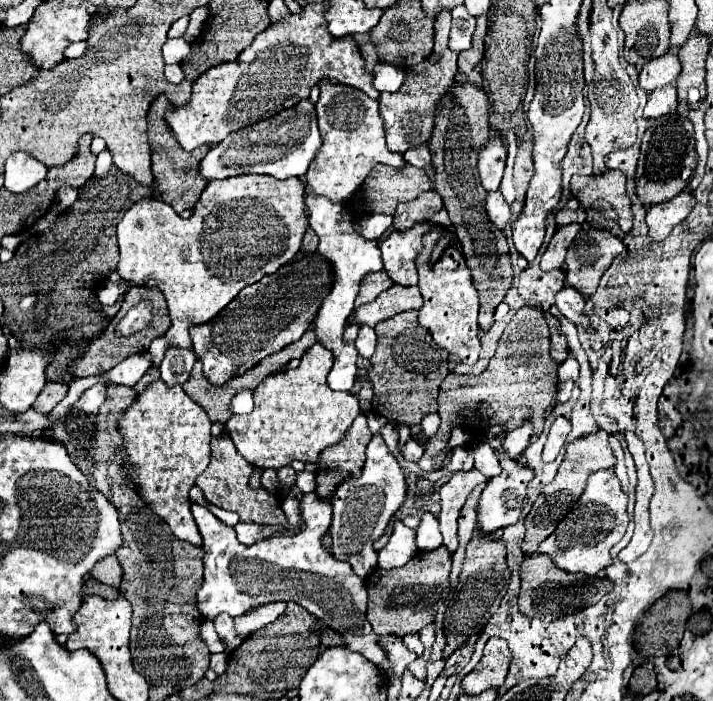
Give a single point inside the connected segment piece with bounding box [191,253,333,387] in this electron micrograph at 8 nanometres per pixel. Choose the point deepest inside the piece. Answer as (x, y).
(275, 312)

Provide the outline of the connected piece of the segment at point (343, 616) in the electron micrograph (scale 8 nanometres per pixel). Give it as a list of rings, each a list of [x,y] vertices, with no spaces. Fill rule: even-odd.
[[[307,493],[303,497],[301,503],[303,509],[303,517],[305,517],[305,527],[301,533],[297,535],[275,535],[269,539],[263,539],[251,547],[245,547],[237,541],[235,537],[235,529],[225,525],[223,521],[219,521],[209,509],[193,505],[193,517],[197,521],[199,533],[203,537],[203,551],[205,551],[205,583],[199,589],[197,595],[197,605],[199,611],[203,613],[205,619],[215,619],[219,613],[229,613],[231,617],[239,617],[245,615],[249,609],[259,607],[263,603],[271,603],[271,601],[295,601],[297,605],[305,607],[311,615],[315,615],[319,621],[323,621],[327,627],[335,629],[337,633],[343,635],[345,639],[345,647],[349,651],[357,651],[363,657],[367,657],[371,663],[379,665],[381,669],[389,669],[389,661],[385,655],[385,649],[379,645],[379,635],[373,633],[371,623],[367,621],[365,613],[367,613],[367,589],[363,579],[355,575],[355,571],[351,569],[351,565],[337,561],[329,551],[323,549],[321,545],[321,535],[327,533],[329,525],[331,525],[331,505],[323,503],[317,499],[315,493]]]

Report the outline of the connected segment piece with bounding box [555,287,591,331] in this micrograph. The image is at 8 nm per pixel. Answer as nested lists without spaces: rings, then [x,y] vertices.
[[[563,287],[557,297],[557,307],[559,311],[569,319],[573,321],[577,327],[583,327],[585,331],[591,331],[591,321],[587,319],[585,315],[585,299],[581,297],[581,293],[573,287]]]

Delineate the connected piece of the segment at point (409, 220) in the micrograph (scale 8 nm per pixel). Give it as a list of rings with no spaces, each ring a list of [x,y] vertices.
[[[425,191],[415,201],[401,203],[395,211],[393,223],[399,231],[405,231],[419,221],[431,221],[431,217],[437,211],[441,211],[441,207],[443,207],[443,201],[441,201],[439,193],[437,191]]]

